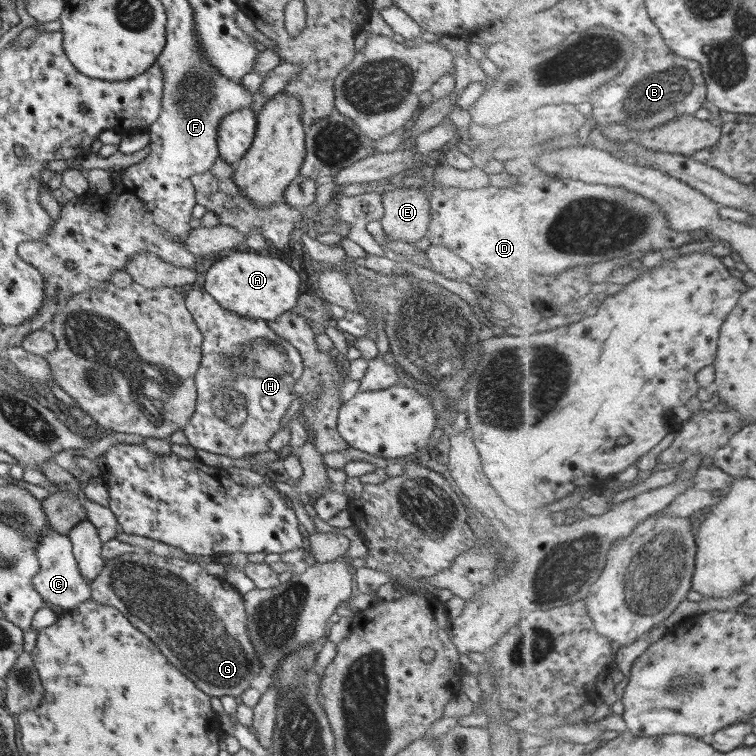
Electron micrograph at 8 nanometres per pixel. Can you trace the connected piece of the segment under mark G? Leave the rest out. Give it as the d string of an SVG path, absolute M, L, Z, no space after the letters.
M144 551L121 554L105 560L99 575L91 581L91 601L115 608L139 632L154 642L159 652L207 696L239 696L261 672L261 666L247 638L243 598L223 578L209 576L202 564L183 555L159 557Z

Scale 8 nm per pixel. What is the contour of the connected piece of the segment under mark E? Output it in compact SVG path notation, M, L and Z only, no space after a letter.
M424 188L380 190L383 214L378 221L384 236L413 243L425 236L430 215L427 193Z

